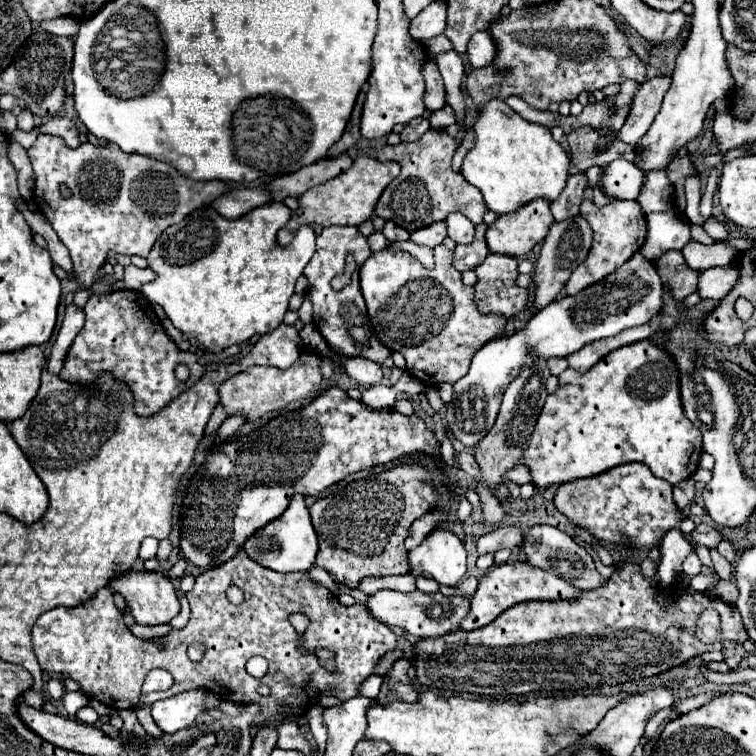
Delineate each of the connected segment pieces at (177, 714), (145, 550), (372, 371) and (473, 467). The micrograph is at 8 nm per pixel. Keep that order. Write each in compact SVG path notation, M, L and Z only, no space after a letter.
M193 688L171 698L165 698L153 704L153 720L167 734L189 728L193 720L201 714L207 696L209 692L205 688Z
M145 538L143 544L141 544L141 552L139 552L141 560L147 560L147 558L155 556L157 548L159 548L159 540L157 538Z
M361 358L345 360L345 372L353 380L357 380L361 386L373 386L383 380L381 366L375 362L369 362L369 360L361 360Z
M459 452L457 454L457 464L459 464L459 468L463 468L465 472L471 477L475 478L475 480L479 480L479 466L470 452Z

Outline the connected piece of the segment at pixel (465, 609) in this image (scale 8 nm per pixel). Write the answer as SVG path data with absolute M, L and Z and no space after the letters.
M379 590L377 594L369 596L369 602L367 602L367 608L373 618L389 626L399 626L417 638L437 638L437 636L445 636L449 632L459 630L459 624L469 614L469 606L471 606L471 598L463 594L443 596L441 592L425 594L419 590L409 594L395 592L395 590Z

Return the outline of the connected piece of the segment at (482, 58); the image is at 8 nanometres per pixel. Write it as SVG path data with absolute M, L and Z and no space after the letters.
M475 32L467 44L467 58L471 68L489 66L495 58L495 44L487 32Z

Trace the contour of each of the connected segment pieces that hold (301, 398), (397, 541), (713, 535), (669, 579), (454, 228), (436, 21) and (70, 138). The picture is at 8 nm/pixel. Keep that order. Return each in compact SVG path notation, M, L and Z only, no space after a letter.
M301 354L301 360L285 370L273 368L273 366L249 366L239 374L229 376L219 386L219 396L227 416L241 414L247 422L251 422L251 420L263 418L267 412L279 412L289 404L303 404L307 400L313 400L319 394L321 380L323 380L321 362L317 360L317 356Z
M393 464L357 472L337 482L329 496L317 500L309 512L319 536L315 566L355 588L365 576L397 576L409 572L403 540L411 522L429 512L437 502L429 474L417 464Z
M697 524L695 530L691 534L685 534L685 538L689 542L695 542L699 546L707 546L707 548L715 548L721 540L723 540L723 534L711 526L705 526L705 524Z
M671 530L665 534L659 550L661 550L661 560L657 566L657 580L661 588L675 588L681 564L693 548L679 530Z
M449 214L445 222L447 222L447 236L455 244L469 244L473 240L475 226L465 216L461 216L461 214Z
M433 2L423 12L417 14L417 18L411 20L409 34L415 42L425 44L429 38L439 36L445 28L445 2Z
M55 116L45 126L41 126L41 132L47 132L47 134L63 138L69 148L77 148L79 146L79 134L77 134L77 128L75 128L75 124L71 120Z

